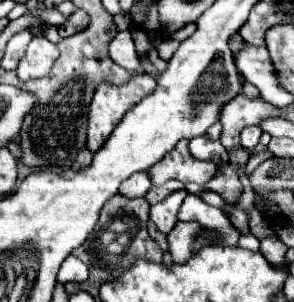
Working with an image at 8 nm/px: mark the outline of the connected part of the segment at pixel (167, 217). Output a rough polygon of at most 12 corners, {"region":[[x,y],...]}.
{"region":[[186,190],[166,196],[150,208],[160,232],[174,228]]}

